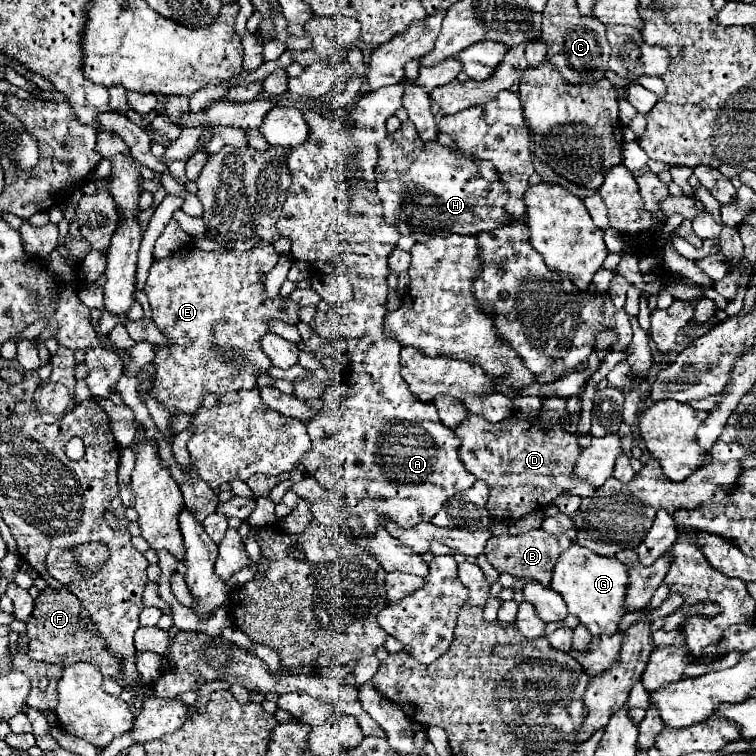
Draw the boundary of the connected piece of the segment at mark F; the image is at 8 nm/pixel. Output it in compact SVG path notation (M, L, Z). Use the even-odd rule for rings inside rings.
M47 587L35 599L35 609L31 619L27 621L29 635L29 657L35 661L47 661L55 665L73 665L79 661L87 661L95 665L105 677L121 679L121 659L117 659L109 647L105 647L105 639L93 631L87 623L81 621L81 601L71 595L65 587L53 589Z

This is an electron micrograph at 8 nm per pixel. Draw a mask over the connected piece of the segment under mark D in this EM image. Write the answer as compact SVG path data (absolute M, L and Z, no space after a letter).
M469 415L455 433L463 441L459 459L469 473L489 485L487 511L493 519L515 521L531 511L547 507L561 493L587 497L597 491L573 475L581 449L577 445L577 437L563 431L563 427L547 431L541 427L539 419L521 421L517 417L509 417L501 423L489 423L479 415Z

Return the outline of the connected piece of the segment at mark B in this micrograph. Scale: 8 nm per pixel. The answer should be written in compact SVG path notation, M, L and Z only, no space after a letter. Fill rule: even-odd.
M533 529L519 537L509 537L509 535L491 537L485 545L485 557L499 573L511 573L513 577L549 585L553 567L561 555L561 551L567 551L569 547L571 547L571 539L567 535L551 535L551 533L545 533L543 529Z

